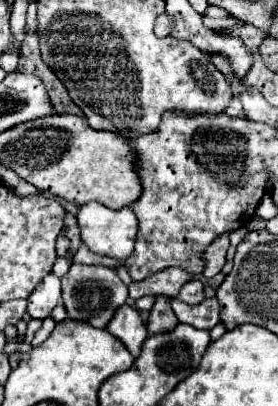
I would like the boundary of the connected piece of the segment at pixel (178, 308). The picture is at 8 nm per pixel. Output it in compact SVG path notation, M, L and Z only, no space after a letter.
M171 297L171 309L177 315L179 323L193 325L195 329L213 329L219 323L219 301L215 297L205 299L201 305L189 307L177 297Z

